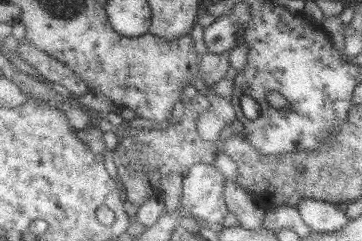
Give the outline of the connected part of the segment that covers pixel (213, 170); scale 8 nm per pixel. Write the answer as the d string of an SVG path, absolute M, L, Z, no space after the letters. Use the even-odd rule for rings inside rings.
M195 164L183 175L178 210L209 223L220 223L228 215L222 188L224 177L219 167Z

